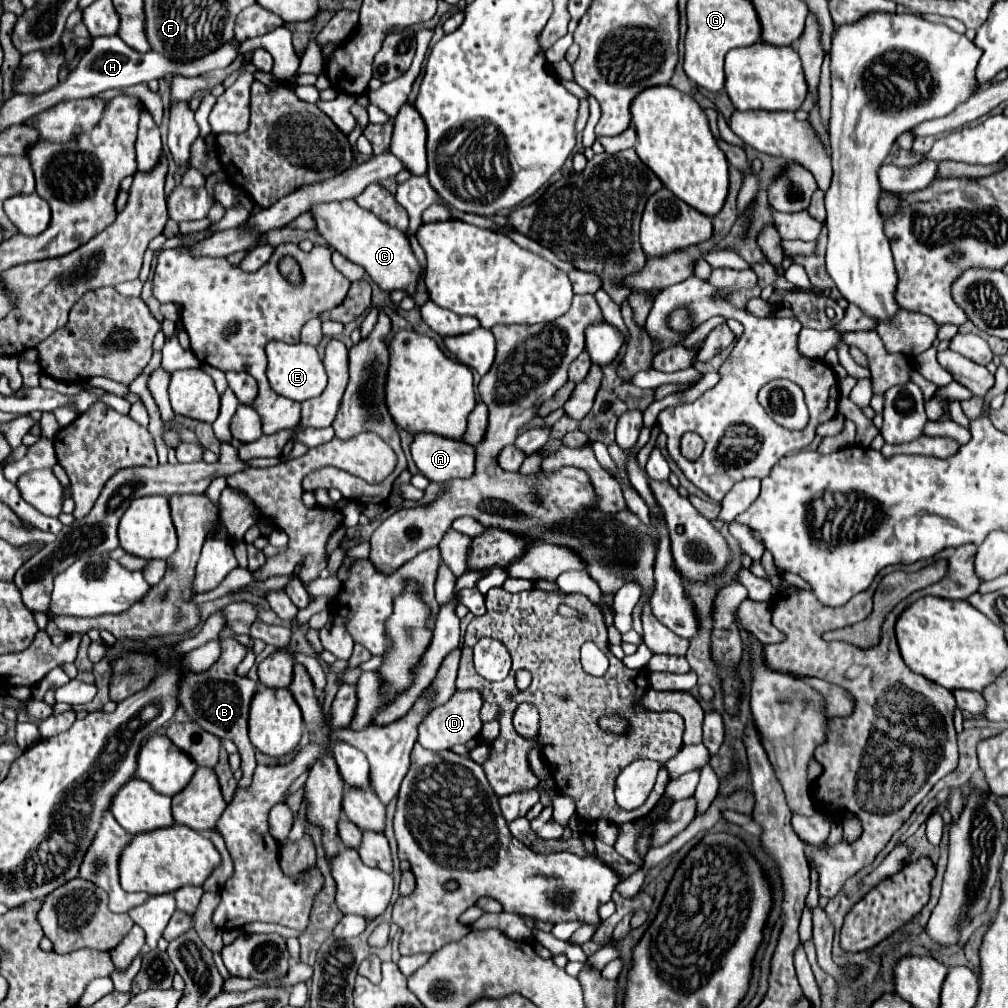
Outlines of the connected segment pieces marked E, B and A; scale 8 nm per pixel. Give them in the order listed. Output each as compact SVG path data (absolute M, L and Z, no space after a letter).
M269 341L267 347L267 377L269 383L273 387L273 391L277 391L279 395L293 399L293 401L307 401L313 397L319 397L327 385L327 373L323 367L323 361L317 355L317 349L313 345L305 345L305 343L295 343L295 345L287 345L287 343L279 343L279 341Z
M223 639L221 641L221 659L205 673L185 673L179 685L179 703L187 711L187 715L205 731L213 733L219 739L231 739L241 755L241 771L243 779L239 781L239 787L247 787L251 783L253 771L257 767L255 763L255 751L247 735L247 719L249 719L249 705L255 695L255 689L259 687L255 681L247 677L239 677L235 673L235 667L243 661L245 657L245 647L239 645L233 639Z
M417 433L411 443L411 457L421 475L435 483L471 477L475 471L475 449L461 439Z

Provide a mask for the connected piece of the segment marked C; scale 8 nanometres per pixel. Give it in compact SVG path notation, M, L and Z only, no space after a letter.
M353 199L333 201L313 207L313 215L317 221L317 229L327 245L339 251L343 257L361 265L367 275L379 285L383 291L405 291L409 297L415 297L417 285L421 279L421 263L417 261L407 235L401 229L395 229L383 221L379 221L373 213L361 209Z

